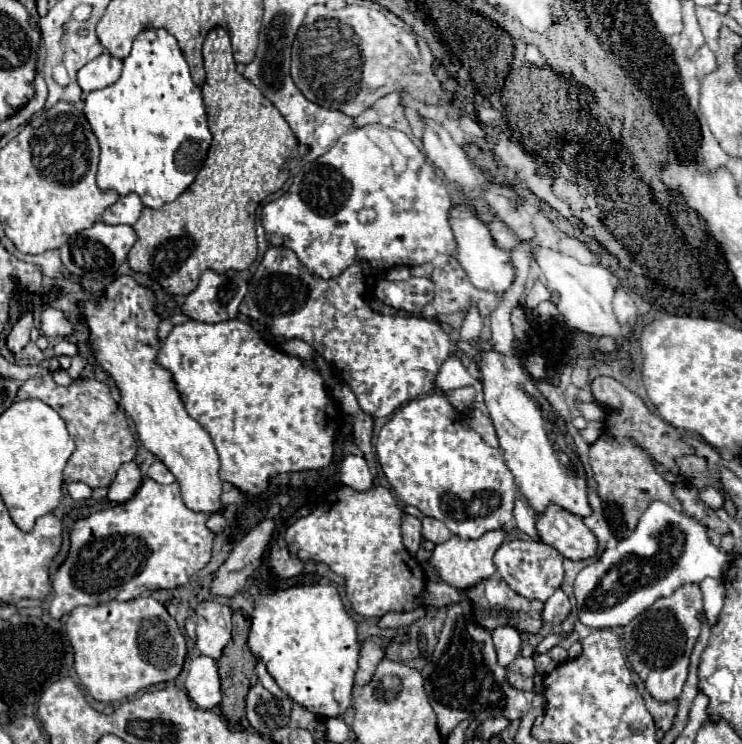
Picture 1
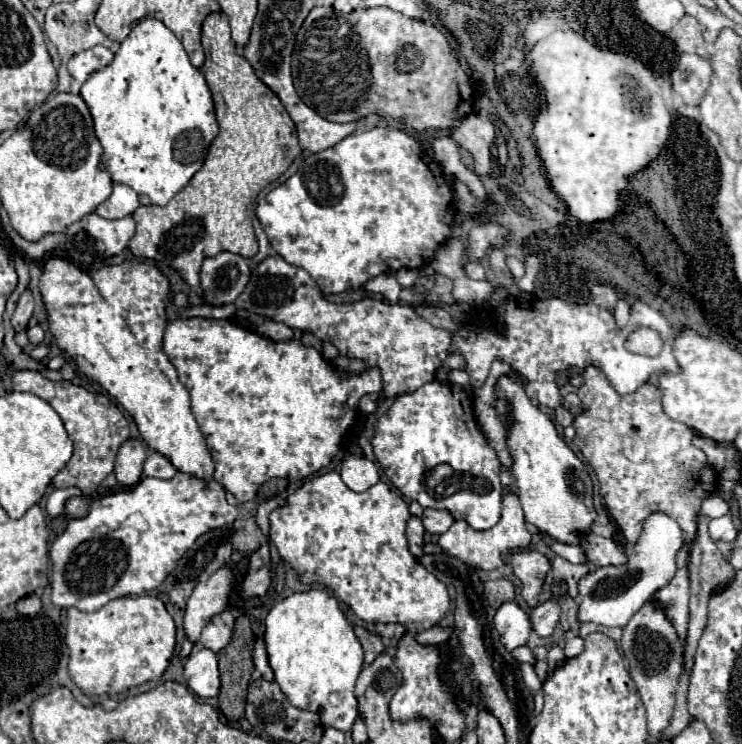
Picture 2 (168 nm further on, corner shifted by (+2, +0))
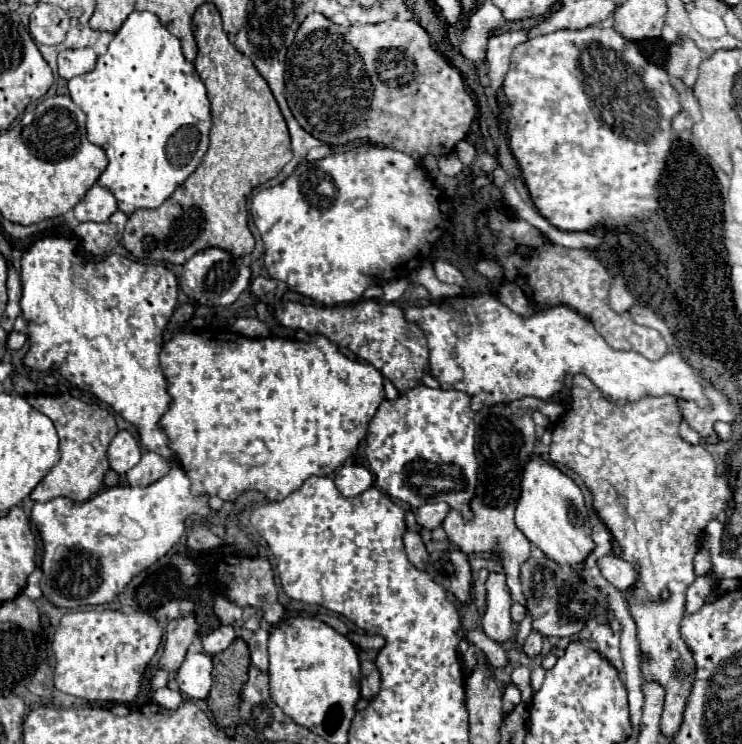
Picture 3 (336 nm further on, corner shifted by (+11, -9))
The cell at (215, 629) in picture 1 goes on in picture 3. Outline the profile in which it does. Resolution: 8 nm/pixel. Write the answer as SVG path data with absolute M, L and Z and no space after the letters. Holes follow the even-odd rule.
M220 626L202 638L202 646L208 654L218 654L218 652L226 650L234 642L234 638L236 638L234 626Z

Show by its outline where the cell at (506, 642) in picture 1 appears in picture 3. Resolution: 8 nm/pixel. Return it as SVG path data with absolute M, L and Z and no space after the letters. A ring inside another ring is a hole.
M490 572L486 580L486 614L482 616L482 628L494 642L504 642L514 636L510 618L510 588L506 586L504 572Z

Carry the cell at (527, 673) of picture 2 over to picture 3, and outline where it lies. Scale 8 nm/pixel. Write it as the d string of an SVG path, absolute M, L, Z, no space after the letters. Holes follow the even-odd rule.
M508 684L504 692L504 712L508 712L508 708L514 708L516 704L520 704L520 690L514 684Z

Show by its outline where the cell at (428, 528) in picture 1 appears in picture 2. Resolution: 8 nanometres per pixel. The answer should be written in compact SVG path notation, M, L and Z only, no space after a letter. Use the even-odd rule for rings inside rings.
M425 509L423 515L421 515L421 521L423 521L423 527L425 531L433 533L433 535L441 535L445 533L451 525L453 525L453 517L449 511L437 511L437 509Z

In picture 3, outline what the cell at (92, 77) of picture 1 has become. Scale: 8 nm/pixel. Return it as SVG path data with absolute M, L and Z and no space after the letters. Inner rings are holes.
M72 48L58 52L58 74L66 80L90 72L94 64L96 54L92 48Z

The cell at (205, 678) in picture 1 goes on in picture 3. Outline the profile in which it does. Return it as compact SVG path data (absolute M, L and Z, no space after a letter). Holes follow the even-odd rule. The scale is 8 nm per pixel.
M206 652L188 654L176 674L176 680L188 698L206 698L212 686L212 656Z

